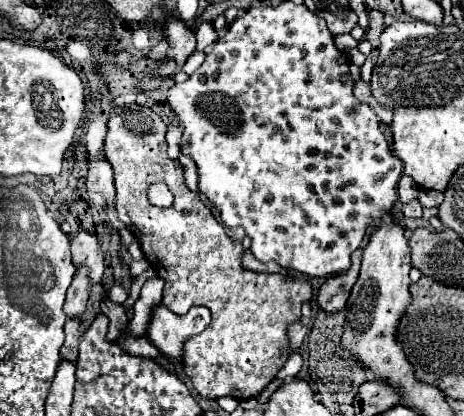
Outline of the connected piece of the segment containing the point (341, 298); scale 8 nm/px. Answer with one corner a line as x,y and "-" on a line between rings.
361,249
353,253
353,265
349,267
349,271
343,271
335,277
329,277
317,293
317,305
319,309
323,309
325,313
337,313
343,311
349,299
349,291
357,281
359,275
359,265
361,265

